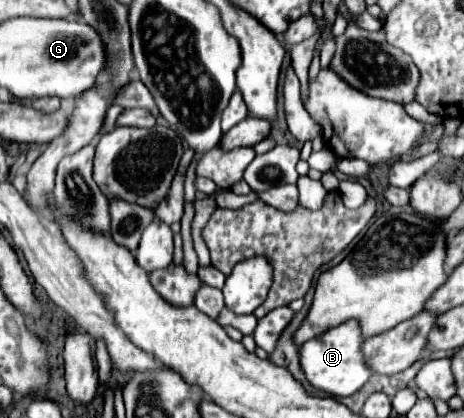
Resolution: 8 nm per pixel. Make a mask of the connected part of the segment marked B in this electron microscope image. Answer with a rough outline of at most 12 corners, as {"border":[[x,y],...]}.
{"border":[[352,319],[306,341],[308,381],[354,395],[372,375]]}

